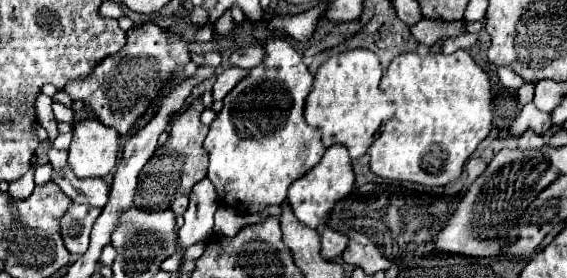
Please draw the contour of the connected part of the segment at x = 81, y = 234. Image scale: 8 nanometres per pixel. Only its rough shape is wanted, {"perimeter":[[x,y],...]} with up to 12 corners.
{"perimeter":[[73,204],[61,218],[71,254],[83,254],[101,208]]}

